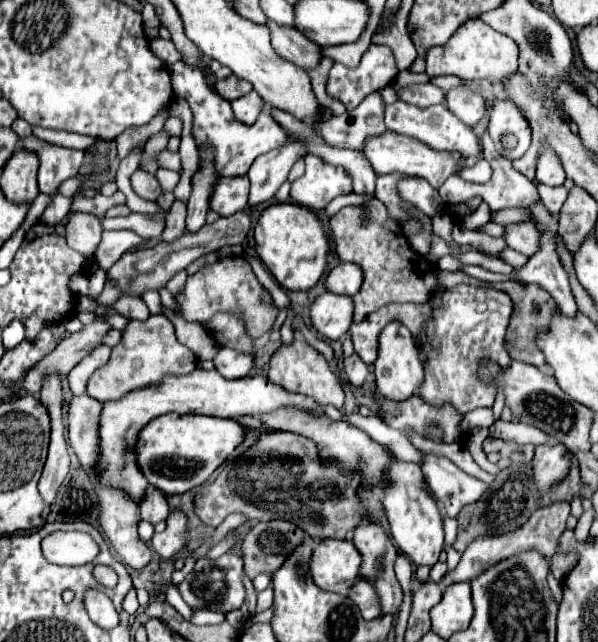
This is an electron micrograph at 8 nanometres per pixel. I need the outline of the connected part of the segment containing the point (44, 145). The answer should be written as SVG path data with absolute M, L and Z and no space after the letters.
M35 135L23 139L23 147L35 151L41 159L39 165L39 191L41 193L55 193L59 183L75 177L83 163L85 151L59 147L47 141L37 139Z

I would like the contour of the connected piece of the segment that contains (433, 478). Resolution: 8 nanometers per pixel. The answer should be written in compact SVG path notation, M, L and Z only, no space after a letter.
M423 453L421 471L437 501L443 503L447 517L457 517L461 507L475 503L487 489L487 483L463 473L447 457Z

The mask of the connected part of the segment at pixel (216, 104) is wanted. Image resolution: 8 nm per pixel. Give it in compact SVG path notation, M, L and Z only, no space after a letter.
M177 61L175 65L169 67L171 73L171 83L173 83L173 93L175 99L185 99L193 111L193 139L197 143L199 149L203 151L211 151L213 153L213 167L215 167L215 175L217 177L239 177L245 175L251 167L251 163L271 151L271 149L279 149L285 145L287 135L285 131L273 123L273 117L267 111L261 111L257 121L253 125L245 125L239 123L233 117L231 105L229 101L221 99L205 81L203 73L199 69L193 69L181 61Z

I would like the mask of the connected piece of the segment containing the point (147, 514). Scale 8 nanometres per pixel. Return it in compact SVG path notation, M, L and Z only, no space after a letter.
M147 487L139 507L141 507L141 519L149 521L151 525L155 525L157 521L163 521L165 515L169 515L165 493L161 493L157 487Z

